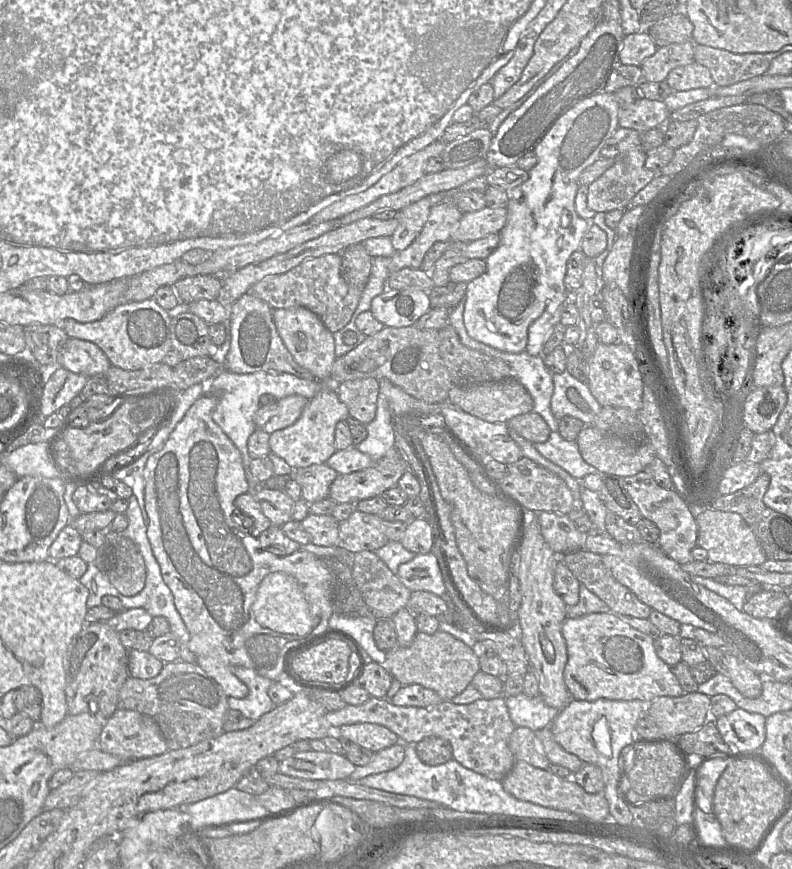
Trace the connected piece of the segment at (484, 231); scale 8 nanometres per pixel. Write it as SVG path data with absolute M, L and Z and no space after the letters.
M484 207L463 214L455 226L450 241L472 242L491 233L499 233L507 221L506 207Z

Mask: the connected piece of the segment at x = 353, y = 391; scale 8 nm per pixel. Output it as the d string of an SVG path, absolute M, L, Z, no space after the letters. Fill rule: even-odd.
M372 377L347 380L337 386L338 398L347 406L349 416L365 425L375 418L378 394L378 380Z

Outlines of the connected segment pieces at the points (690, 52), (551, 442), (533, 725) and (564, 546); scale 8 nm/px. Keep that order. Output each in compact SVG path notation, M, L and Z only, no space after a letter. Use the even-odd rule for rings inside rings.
M692 39L658 47L656 52L641 64L643 79L649 82L666 80L674 68L694 62L694 49Z
M551 431L547 441L533 445L544 458L561 467L576 480L599 473L583 459L577 441L565 440L558 432Z
M522 692L506 697L505 702L513 724L534 732L549 727L558 713L558 710L546 705L540 695L528 697Z
M538 512L537 515L541 534L557 556L584 550L587 533L578 531L568 515L556 512Z

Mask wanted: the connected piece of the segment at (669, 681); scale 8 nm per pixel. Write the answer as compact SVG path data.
M594 613L580 618L568 618L562 623L562 635L567 647L567 662L563 670L564 683L570 697L582 701L639 700L650 703L662 696L684 694L671 667L656 654L654 639L632 628L614 613Z

